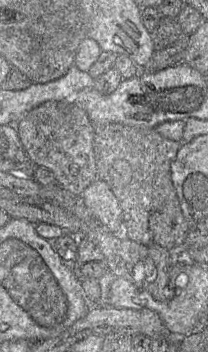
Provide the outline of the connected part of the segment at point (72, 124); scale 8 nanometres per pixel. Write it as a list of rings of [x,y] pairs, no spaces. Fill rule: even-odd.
[[[72,100],[44,102],[21,118],[16,128],[30,158],[37,166],[50,169],[62,188],[75,195],[82,195],[84,189],[97,178],[94,124],[86,111]]]

